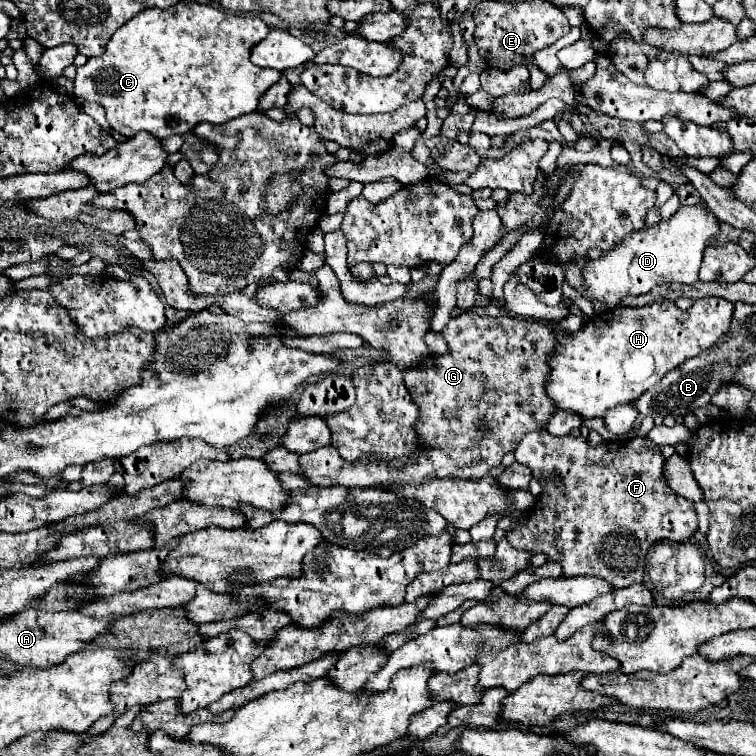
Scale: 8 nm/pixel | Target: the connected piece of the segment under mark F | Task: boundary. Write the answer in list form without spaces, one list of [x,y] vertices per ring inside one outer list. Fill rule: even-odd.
[[[536,430],[536,432],[528,432],[518,448],[514,450],[514,456],[516,456],[516,462],[522,464],[522,466],[528,466],[532,470],[532,476],[536,480],[546,480],[546,486],[540,494],[540,498],[536,498],[536,504],[534,508],[528,512],[526,516],[526,522],[520,524],[518,528],[510,530],[506,534],[506,540],[516,548],[516,550],[526,550],[526,552],[532,552],[532,554],[546,554],[550,562],[560,562],[562,564],[562,576],[598,576],[602,580],[606,580],[612,588],[626,588],[630,584],[642,584],[642,576],[644,576],[644,560],[646,560],[646,554],[650,550],[652,544],[660,542],[660,540],[670,540],[670,542],[686,542],[696,530],[698,530],[698,520],[696,520],[696,512],[694,512],[694,502],[682,498],[682,496],[676,496],[670,486],[666,484],[664,476],[662,476],[662,466],[664,466],[664,456],[660,454],[658,446],[648,440],[648,438],[634,438],[634,440],[628,440],[628,442],[604,442],[600,446],[590,446],[584,438],[580,436],[562,436],[562,438],[556,438],[556,436],[548,436],[544,430]],[[560,476],[562,484],[560,486],[554,486],[552,480]]]

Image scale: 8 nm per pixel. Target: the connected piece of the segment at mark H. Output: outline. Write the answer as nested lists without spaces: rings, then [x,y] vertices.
[[[702,298],[690,310],[676,308],[670,300],[656,300],[642,308],[612,308],[596,314],[584,322],[576,332],[564,334],[554,332],[556,348],[548,354],[550,380],[546,382],[546,394],[552,398],[556,408],[570,410],[582,418],[600,418],[608,408],[618,404],[630,404],[642,396],[648,388],[658,384],[666,372],[678,368],[684,360],[714,346],[730,328],[734,304],[724,298]]]

